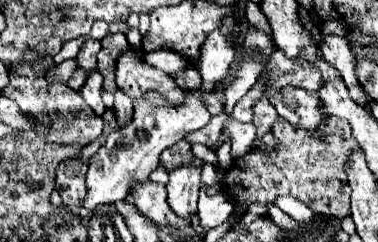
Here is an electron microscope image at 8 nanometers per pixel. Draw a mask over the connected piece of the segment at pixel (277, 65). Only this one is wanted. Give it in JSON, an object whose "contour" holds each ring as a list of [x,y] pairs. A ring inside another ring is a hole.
{"contour":[[[274,49],[270,55],[270,67],[264,71],[264,77],[268,77],[268,95],[272,95],[278,87],[294,85],[308,91],[318,91],[324,81],[322,73],[314,69],[314,65],[302,65],[302,61],[290,61],[280,49]]]}

